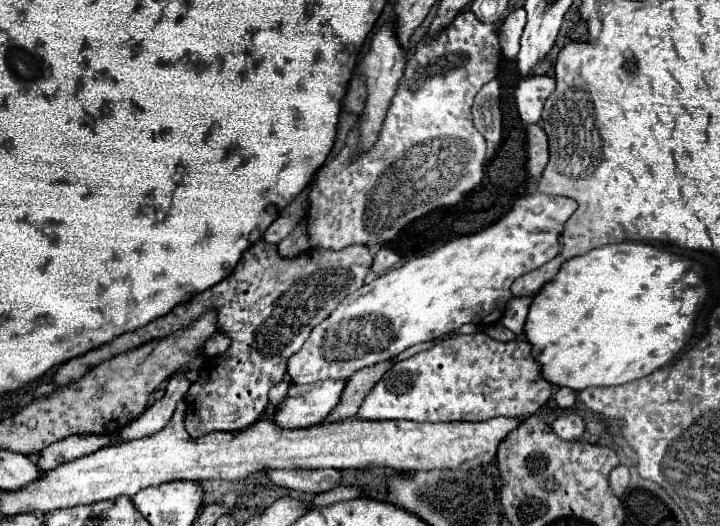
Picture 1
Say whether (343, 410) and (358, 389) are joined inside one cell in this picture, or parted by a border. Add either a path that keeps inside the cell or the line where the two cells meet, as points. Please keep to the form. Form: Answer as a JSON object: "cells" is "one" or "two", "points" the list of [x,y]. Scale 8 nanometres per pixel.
{"cells":"one","points":[[350,391]]}

